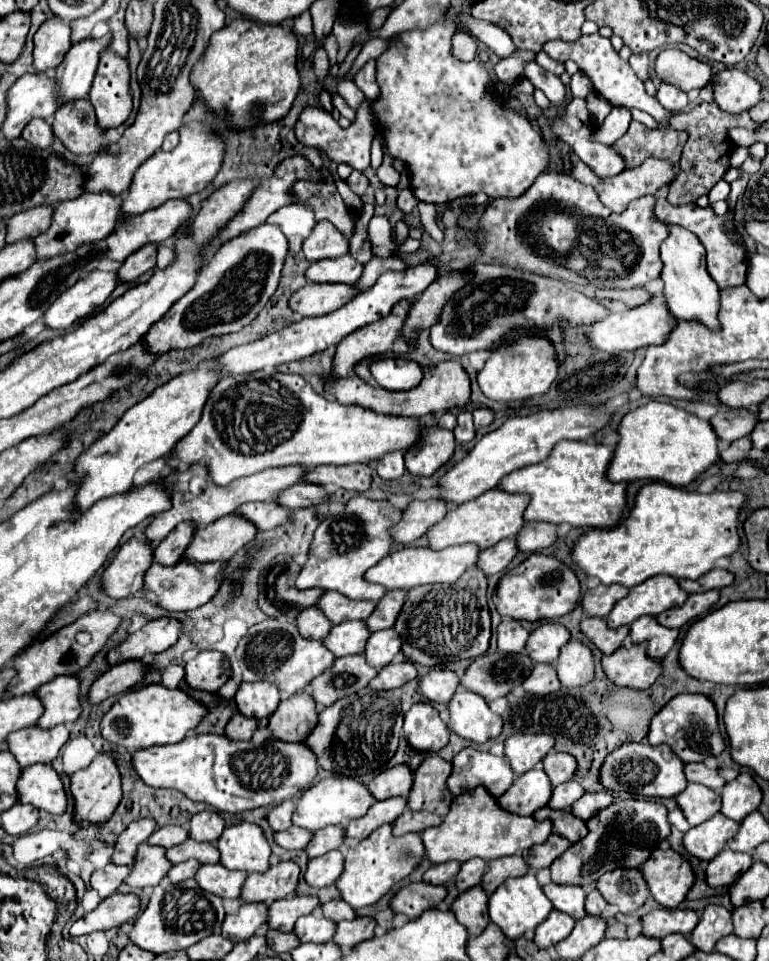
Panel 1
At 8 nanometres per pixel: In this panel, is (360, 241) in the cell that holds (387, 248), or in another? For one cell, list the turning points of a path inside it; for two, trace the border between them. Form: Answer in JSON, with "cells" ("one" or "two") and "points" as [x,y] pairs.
{"cells":"two","points":[[374,256],[373,249],[371,249],[371,239],[369,239],[369,221],[371,221],[373,215],[375,215]]}

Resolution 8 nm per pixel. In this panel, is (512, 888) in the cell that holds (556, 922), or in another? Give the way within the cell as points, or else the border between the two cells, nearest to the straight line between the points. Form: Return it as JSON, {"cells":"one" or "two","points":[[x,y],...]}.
{"cells":"two","points":[[533,931],[541,923],[543,923],[545,919],[547,919],[549,913],[551,913],[551,911],[554,908]]}

